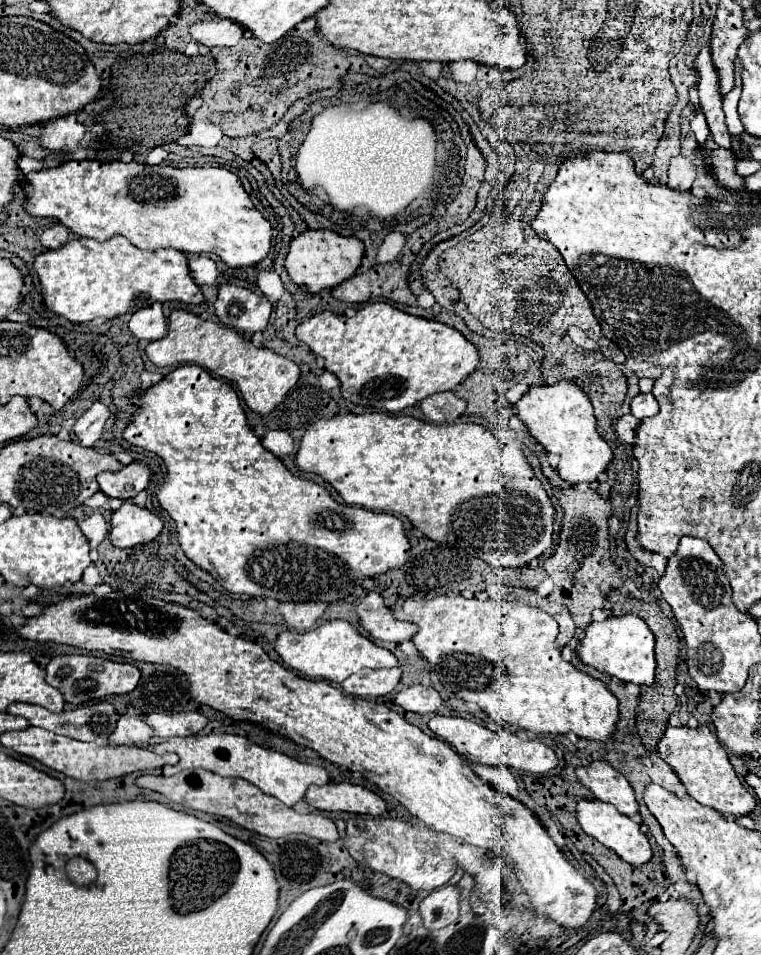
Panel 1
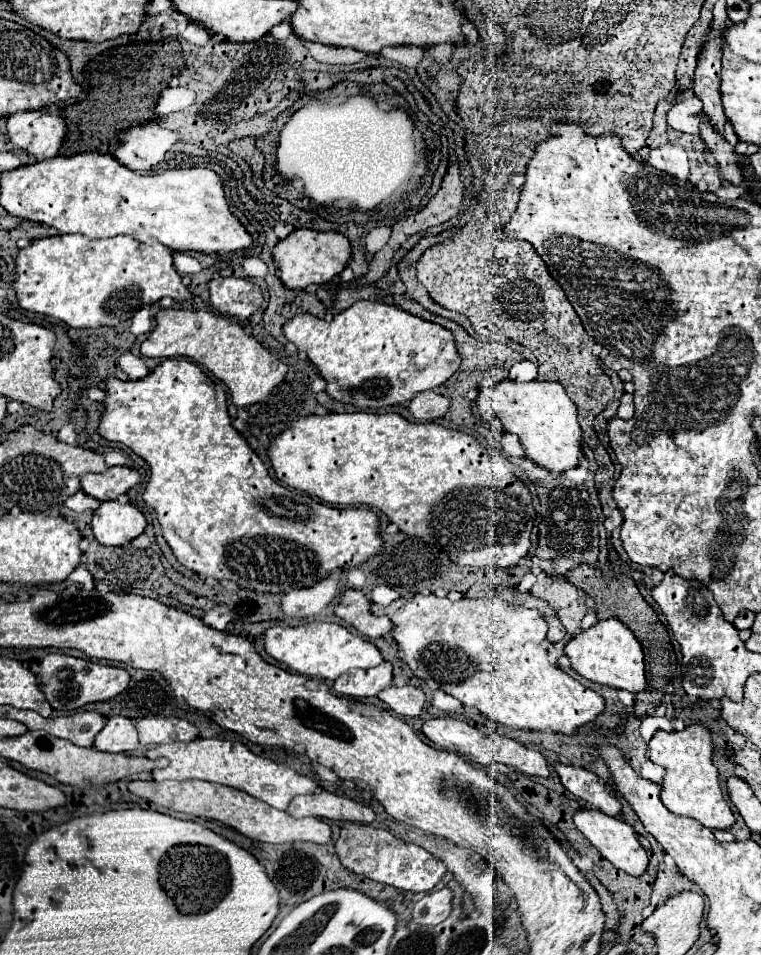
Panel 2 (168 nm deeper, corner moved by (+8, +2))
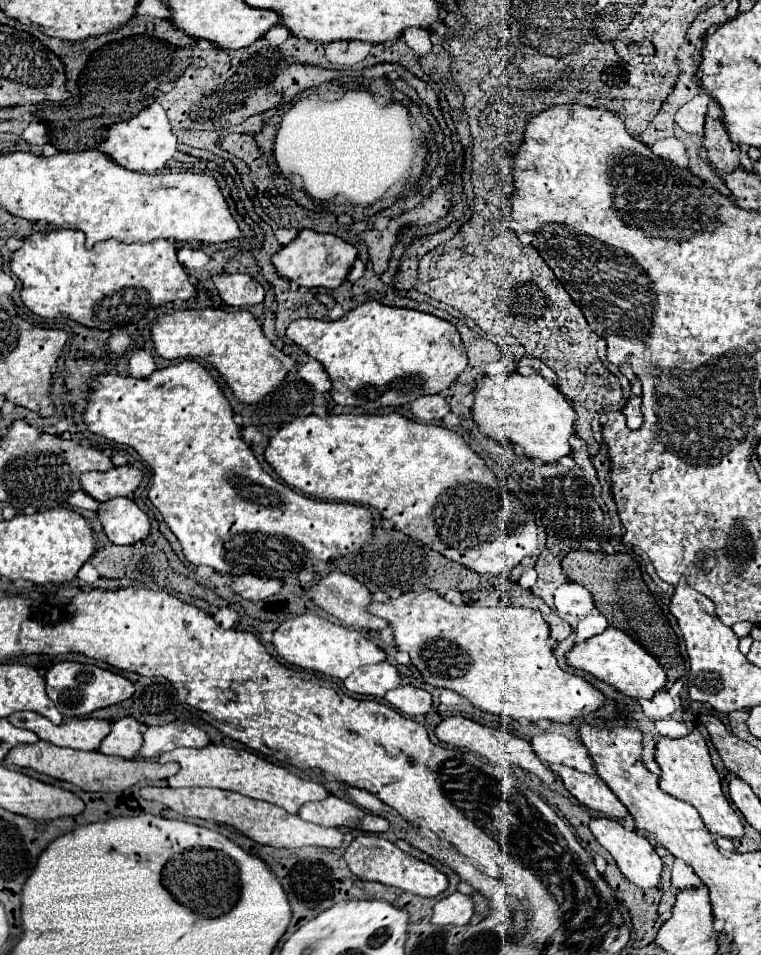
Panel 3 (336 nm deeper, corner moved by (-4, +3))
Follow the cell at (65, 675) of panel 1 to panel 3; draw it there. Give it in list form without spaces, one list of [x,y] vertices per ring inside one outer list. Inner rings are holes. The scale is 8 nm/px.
[[[61,661],[53,665],[47,675],[47,695],[55,703],[55,707],[65,715],[65,717],[81,717],[89,715],[93,709],[109,707],[115,703],[121,703],[129,699],[135,693],[135,687],[129,679],[125,679],[119,673],[113,673],[109,669],[101,669],[97,665],[89,663],[77,663],[77,661]]]

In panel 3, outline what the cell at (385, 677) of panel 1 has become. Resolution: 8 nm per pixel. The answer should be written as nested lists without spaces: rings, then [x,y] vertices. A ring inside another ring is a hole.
[[[383,661],[377,665],[359,667],[343,683],[349,691],[353,691],[357,695],[385,697],[387,691],[401,685],[401,677],[399,677],[397,667],[393,667],[389,661]]]

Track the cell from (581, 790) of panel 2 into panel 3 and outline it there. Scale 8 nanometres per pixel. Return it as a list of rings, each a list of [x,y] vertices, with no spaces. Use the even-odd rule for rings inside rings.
[[[553,763],[551,769],[561,775],[567,791],[577,797],[585,807],[603,813],[605,817],[623,819],[629,815],[627,807],[617,799],[617,795],[599,779],[599,775],[587,775],[567,765]]]

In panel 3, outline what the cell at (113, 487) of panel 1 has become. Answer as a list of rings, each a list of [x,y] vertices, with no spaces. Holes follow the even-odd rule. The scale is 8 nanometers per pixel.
[[[131,465],[113,467],[105,473],[93,471],[81,475],[81,487],[97,501],[109,501],[113,497],[129,497],[143,481],[143,471]]]

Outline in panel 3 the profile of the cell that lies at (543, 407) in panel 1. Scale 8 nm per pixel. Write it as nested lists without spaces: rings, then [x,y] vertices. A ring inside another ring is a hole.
[[[509,373],[483,377],[481,385],[475,387],[475,405],[471,411],[483,435],[509,447],[519,447],[531,459],[557,463],[571,453],[569,437],[573,435],[577,411],[573,403],[541,375],[523,377],[519,373]]]

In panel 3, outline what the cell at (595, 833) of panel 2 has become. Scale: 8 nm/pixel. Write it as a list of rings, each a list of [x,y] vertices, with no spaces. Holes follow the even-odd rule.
[[[595,817],[591,819],[589,823],[589,829],[591,833],[595,835],[595,839],[613,855],[613,859],[617,861],[621,873],[631,881],[635,883],[637,887],[641,889],[651,889],[659,883],[659,873],[661,873],[661,867],[663,867],[663,861],[661,857],[655,853],[655,847],[647,841],[647,837],[639,831],[629,831],[625,829],[619,821],[615,819],[609,819],[609,817]]]

